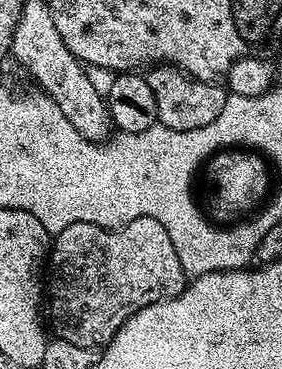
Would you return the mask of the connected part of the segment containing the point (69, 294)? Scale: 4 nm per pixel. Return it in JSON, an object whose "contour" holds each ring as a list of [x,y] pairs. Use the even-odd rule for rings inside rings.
{"contour":[[[146,215],[116,229],[90,223],[67,225],[67,229],[52,236],[47,263],[50,268],[53,266],[53,300],[47,303],[48,318],[49,315],[53,318],[52,334],[88,351],[108,347],[117,330],[132,315],[164,299],[179,297],[187,286],[185,270],[179,265],[179,253],[175,253],[175,245],[171,245],[171,233],[167,233],[155,217]]]}

